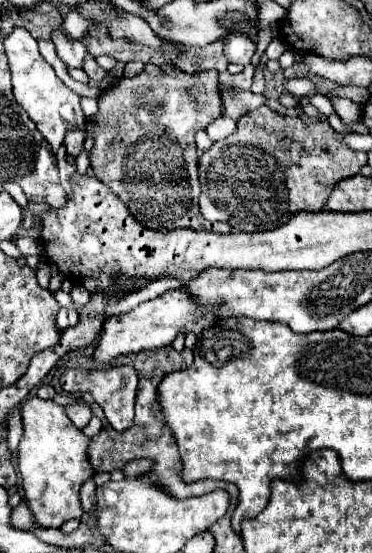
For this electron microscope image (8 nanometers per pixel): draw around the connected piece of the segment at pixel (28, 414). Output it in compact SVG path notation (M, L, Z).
M30 397L22 405L22 427L24 435L18 445L18 469L26 503L32 509L36 523L40 527L58 529L68 519L80 519L84 513L80 487L94 475L88 459L88 445L92 439L70 421L62 405L38 397Z

